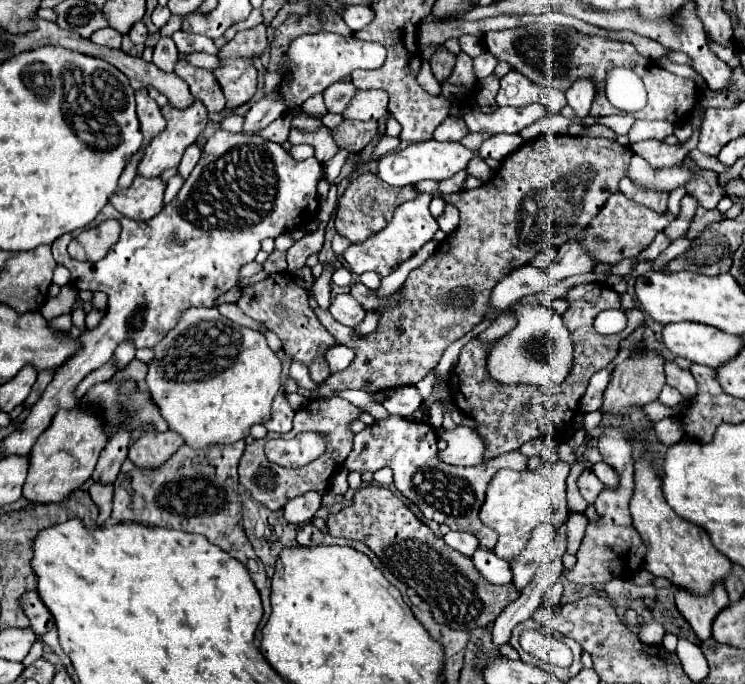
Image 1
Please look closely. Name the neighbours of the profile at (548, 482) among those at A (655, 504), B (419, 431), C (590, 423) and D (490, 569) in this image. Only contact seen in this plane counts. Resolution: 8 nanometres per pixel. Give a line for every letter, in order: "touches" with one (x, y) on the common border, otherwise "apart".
A: apart
B: touches (484, 499)
C: apart
D: touches (499, 556)

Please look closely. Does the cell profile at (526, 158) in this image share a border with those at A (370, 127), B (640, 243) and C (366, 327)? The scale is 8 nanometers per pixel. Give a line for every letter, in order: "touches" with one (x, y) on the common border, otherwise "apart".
A: apart
B: touches (602, 207)
C: touches (377, 324)

